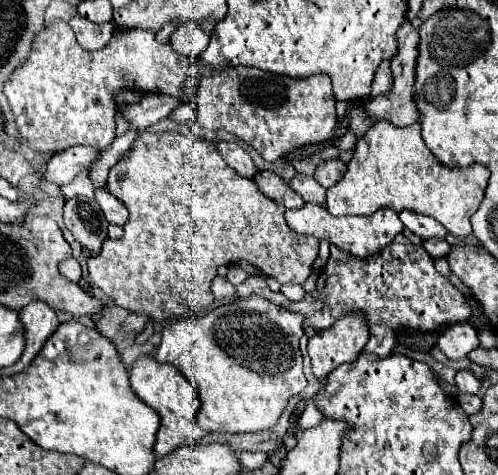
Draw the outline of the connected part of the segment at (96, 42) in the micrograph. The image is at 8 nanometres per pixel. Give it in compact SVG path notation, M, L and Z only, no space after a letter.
M74 15L74 17L70 19L70 25L72 25L72 29L76 31L78 43L80 43L86 51L102 49L102 47L110 41L110 37L112 37L112 33L114 33L114 29L116 29L114 23L92 23L90 19L80 17L80 15Z

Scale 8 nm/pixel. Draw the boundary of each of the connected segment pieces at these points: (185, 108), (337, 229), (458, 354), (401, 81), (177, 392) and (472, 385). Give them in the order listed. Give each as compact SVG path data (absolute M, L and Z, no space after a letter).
M182 103L180 107L176 107L176 109L170 113L170 117L172 117L176 123L188 123L188 121L192 121L192 119L196 117L196 109L194 109L192 103Z
M306 203L302 209L298 211L286 211L286 223L290 229L294 229L296 233L304 233L304 235L314 235L318 239L326 239L328 243L340 247L346 253L352 253L356 257L366 257L372 253L378 253L380 249L384 249L390 241L394 241L394 237L398 233L402 233L404 225L398 219L398 213L394 209L378 209L372 215L354 215L354 217L334 217L328 213L328 209L324 205L316 205L316 203Z
M454 323L438 337L438 349L448 359L464 359L472 349L478 347L476 329L470 323Z
M406 21L398 31L396 31L396 39L398 39L398 55L392 59L392 75L394 75L394 89L390 95L382 95L382 97L376 97L372 101L368 101L364 107L366 111L376 119L386 119L398 127L404 127L404 125L412 125L412 123L418 123L422 117L420 117L420 111L416 107L416 101L414 101L414 81L416 81L416 75L414 75L414 69L416 69L416 61L418 61L418 41L420 41L420 33L418 29L412 27L410 21Z
M142 355L130 365L130 387L138 399L142 399L160 415L160 429L154 445L156 457L168 455L180 445L190 443L190 433L196 427L196 413L200 409L200 397L194 383L190 383L188 377L182 377L180 369L174 365L158 363L152 355Z
M460 369L460 371L456 373L454 381L456 381L456 391L458 391L458 395L466 395L466 393L480 395L480 393L482 393L480 381L478 381L468 369Z

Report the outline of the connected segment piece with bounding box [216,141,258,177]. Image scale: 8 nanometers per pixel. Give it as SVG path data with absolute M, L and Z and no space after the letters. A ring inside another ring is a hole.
M220 141L216 143L216 149L218 153L222 155L222 159L232 167L236 169L242 177L254 177L254 173L258 171L256 165L252 163L250 155L244 151L244 147L240 147L238 143L228 143L228 141Z

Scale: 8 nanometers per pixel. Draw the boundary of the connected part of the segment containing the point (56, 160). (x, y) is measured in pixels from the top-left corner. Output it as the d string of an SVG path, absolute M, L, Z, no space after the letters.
M74 147L62 153L56 153L46 169L46 179L56 185L68 185L74 177L86 169L90 173L94 161L100 157L100 151L94 147Z

